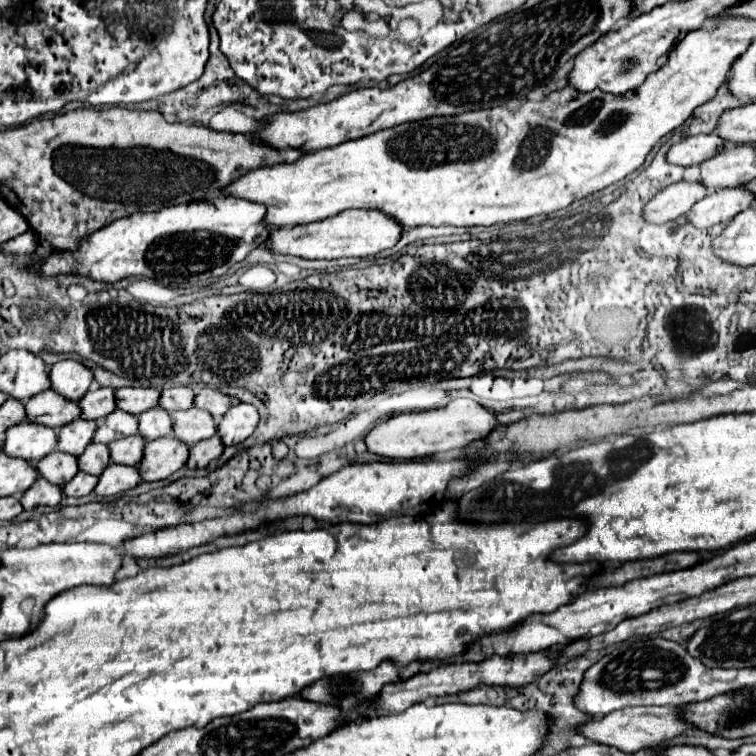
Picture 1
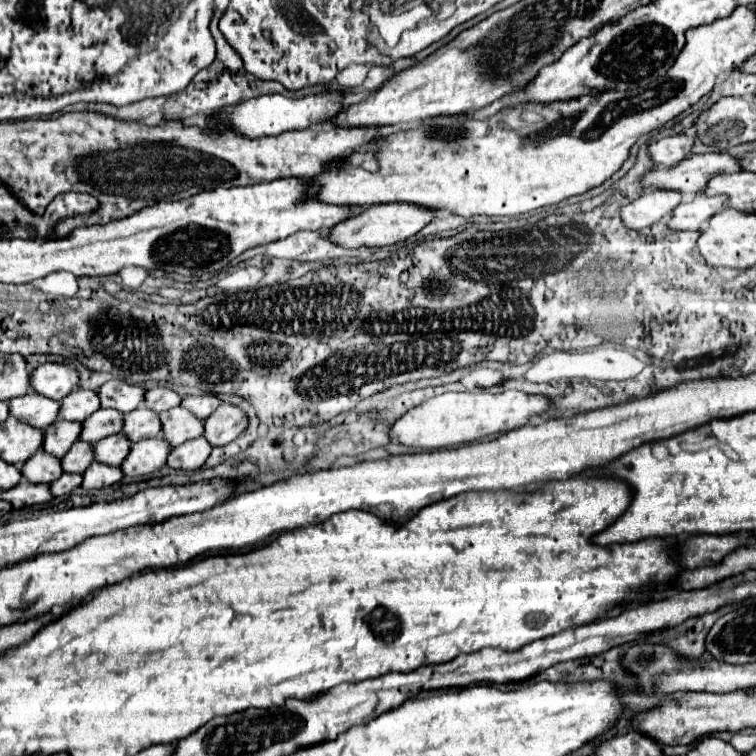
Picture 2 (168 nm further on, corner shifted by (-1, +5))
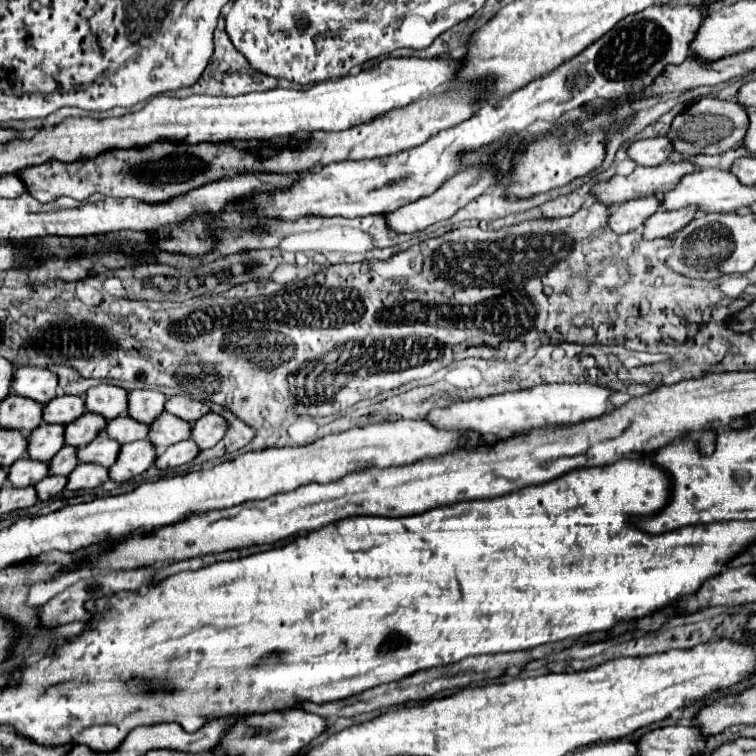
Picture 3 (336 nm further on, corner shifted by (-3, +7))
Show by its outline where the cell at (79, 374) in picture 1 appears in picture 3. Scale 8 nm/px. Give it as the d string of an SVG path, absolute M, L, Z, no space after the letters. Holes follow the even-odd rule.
M20 367L14 371L14 383L12 393L20 397L28 397L38 403L48 403L56 397L58 379L48 369L36 369L36 367Z

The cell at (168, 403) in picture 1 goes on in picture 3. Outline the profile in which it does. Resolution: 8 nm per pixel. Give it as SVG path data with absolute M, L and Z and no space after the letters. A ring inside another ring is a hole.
M154 389L130 391L128 393L128 415L140 423L152 423L164 411L166 395Z

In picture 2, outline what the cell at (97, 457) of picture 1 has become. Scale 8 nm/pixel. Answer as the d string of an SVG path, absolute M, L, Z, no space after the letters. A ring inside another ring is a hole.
M76 441L72 449L62 457L62 467L68 473L84 473L92 461L94 461L92 445L84 441Z

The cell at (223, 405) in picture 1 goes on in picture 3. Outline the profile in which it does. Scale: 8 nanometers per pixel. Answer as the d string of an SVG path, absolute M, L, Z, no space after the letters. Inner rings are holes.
M170 397L166 401L166 411L168 413L174 413L176 417L180 417L182 421L188 421L188 423L194 423L198 417L202 417L204 413L208 413L208 405L206 403L200 403L200 401L194 401L190 397Z

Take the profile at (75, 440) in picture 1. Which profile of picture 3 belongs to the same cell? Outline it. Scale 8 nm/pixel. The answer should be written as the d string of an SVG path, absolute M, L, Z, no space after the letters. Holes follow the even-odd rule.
M42 423L28 437L28 457L48 463L64 445L64 427Z

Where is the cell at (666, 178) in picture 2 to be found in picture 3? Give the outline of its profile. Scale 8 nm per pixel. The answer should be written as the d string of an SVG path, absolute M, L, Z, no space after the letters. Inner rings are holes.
M690 161L662 163L658 167L636 167L630 175L614 175L608 181L600 181L592 187L592 197L604 205L618 205L638 197L660 195L674 185L684 173L692 173L698 167Z

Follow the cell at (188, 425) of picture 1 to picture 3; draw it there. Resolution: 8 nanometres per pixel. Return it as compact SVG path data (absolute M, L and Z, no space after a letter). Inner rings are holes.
M162 411L152 423L150 423L150 431L148 431L148 441L158 449L164 451L168 445L180 443L184 439L190 437L190 423Z

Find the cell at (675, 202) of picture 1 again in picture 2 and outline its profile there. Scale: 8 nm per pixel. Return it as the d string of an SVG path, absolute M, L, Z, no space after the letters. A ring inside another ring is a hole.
M652 189L636 201L622 207L622 221L630 229L644 229L668 217L682 201L682 193L668 189Z

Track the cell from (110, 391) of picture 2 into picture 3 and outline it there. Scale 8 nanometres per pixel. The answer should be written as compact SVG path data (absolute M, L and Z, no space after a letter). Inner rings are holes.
M96 385L86 391L86 411L114 419L126 411L126 391L114 385Z

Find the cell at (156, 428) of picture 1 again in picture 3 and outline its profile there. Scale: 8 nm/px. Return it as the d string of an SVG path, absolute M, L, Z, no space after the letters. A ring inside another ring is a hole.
M118 415L116 419L110 419L104 429L104 435L118 441L120 445L132 443L138 439L146 439L146 433L148 433L148 425L130 421L128 415Z

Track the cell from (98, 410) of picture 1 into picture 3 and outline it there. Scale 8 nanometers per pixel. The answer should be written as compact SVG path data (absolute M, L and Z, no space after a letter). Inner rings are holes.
M62 395L56 397L54 401L48 401L44 405L42 411L42 419L44 423L58 423L58 425L66 425L74 419L78 419L84 413L84 399L82 397L74 397L74 395Z

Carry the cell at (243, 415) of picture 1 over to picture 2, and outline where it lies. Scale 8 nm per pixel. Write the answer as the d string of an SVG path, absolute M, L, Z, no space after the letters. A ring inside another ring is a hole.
M222 403L206 421L204 421L204 437L216 445L226 445L242 435L248 427L248 415L236 405Z

